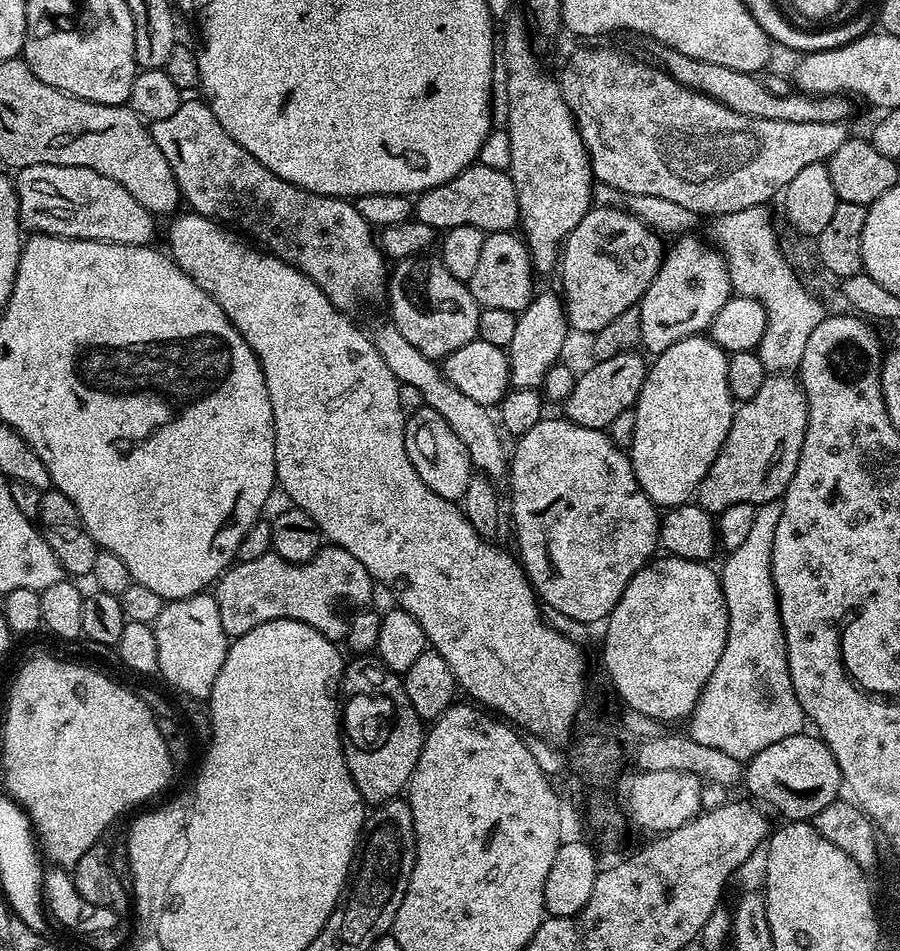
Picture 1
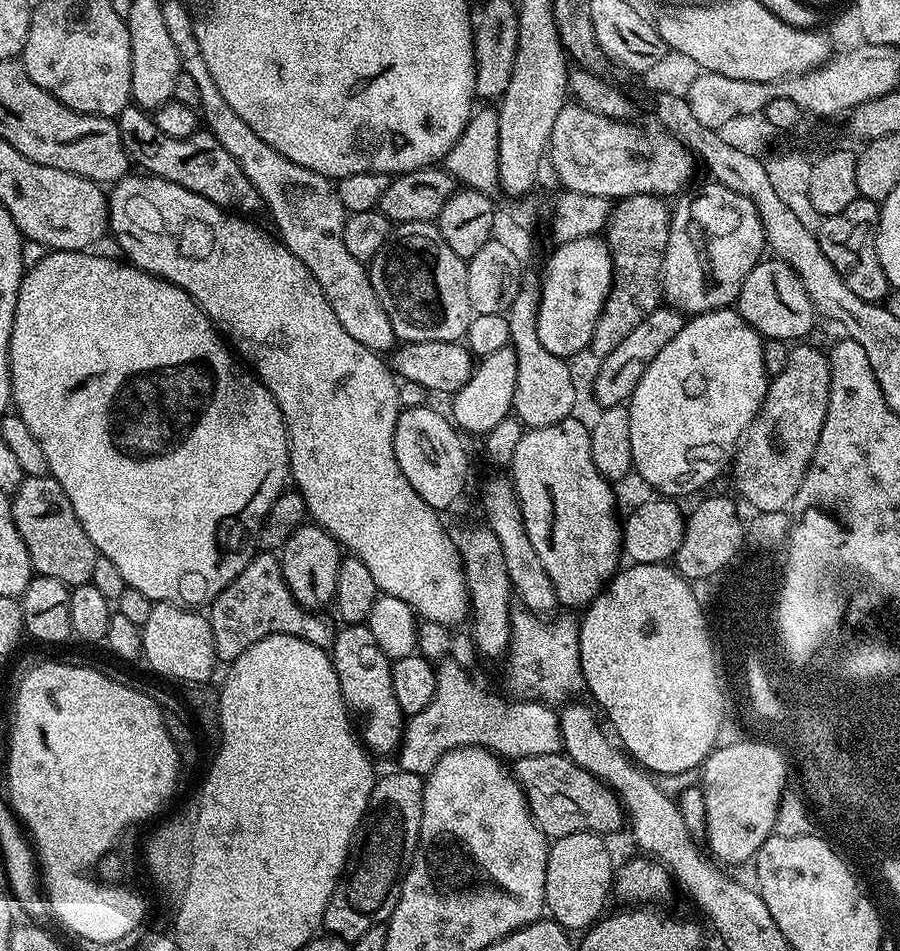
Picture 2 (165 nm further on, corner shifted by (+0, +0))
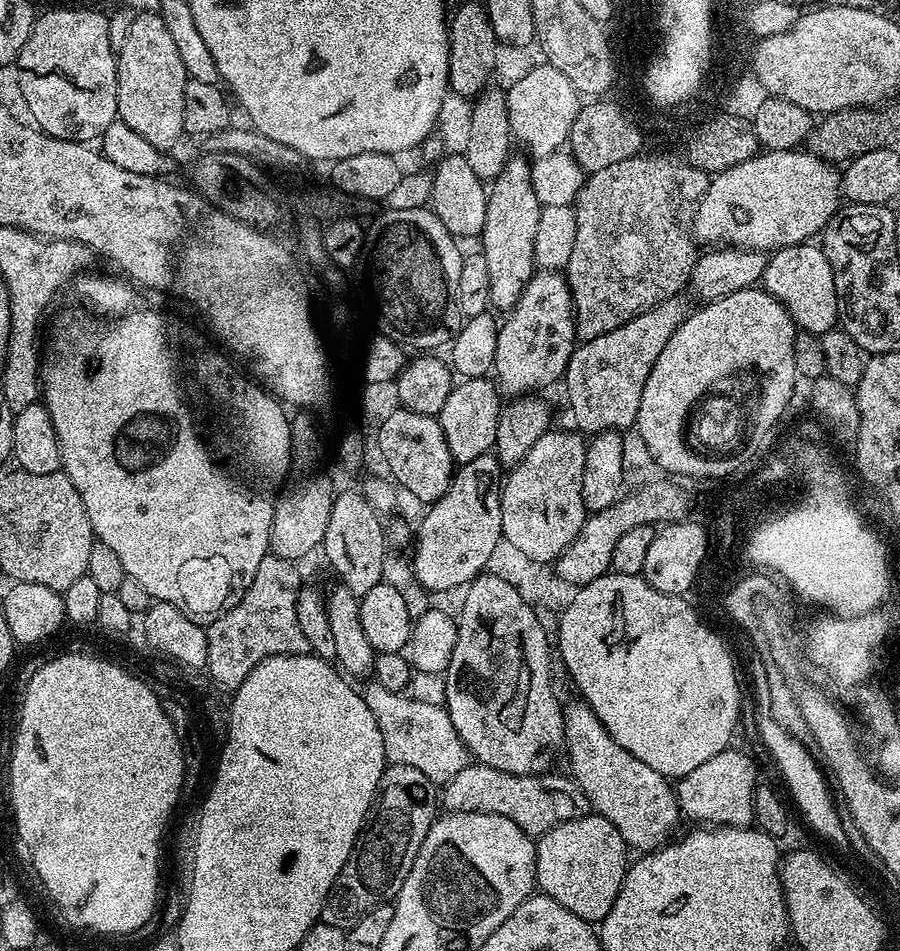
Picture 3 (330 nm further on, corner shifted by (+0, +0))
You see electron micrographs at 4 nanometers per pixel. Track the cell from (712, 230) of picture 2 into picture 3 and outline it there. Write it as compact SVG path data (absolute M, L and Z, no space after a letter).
M764 150L754 158L727 168L724 172L717 172L711 177L707 190L695 205L690 228L701 245L708 244L704 246L756 248L759 252L771 253L778 248L789 248L811 241L815 232L816 235L823 233L824 227L836 215L841 204L842 176L829 161L819 160L807 150Z

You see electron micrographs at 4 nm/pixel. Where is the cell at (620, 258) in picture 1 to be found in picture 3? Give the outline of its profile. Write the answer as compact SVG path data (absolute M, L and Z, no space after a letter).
M536 270L528 279L515 307L508 313L508 321L499 325L497 350L494 365L494 379L503 395L519 398L544 390L547 384L561 379L572 357L572 351L578 347L576 335L576 311L572 309L572 291L568 289L565 273L560 270Z

